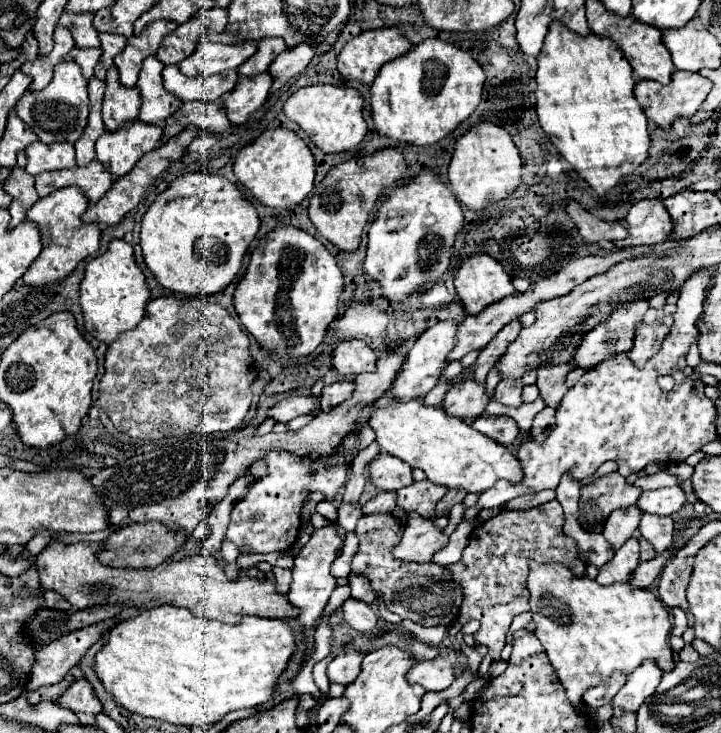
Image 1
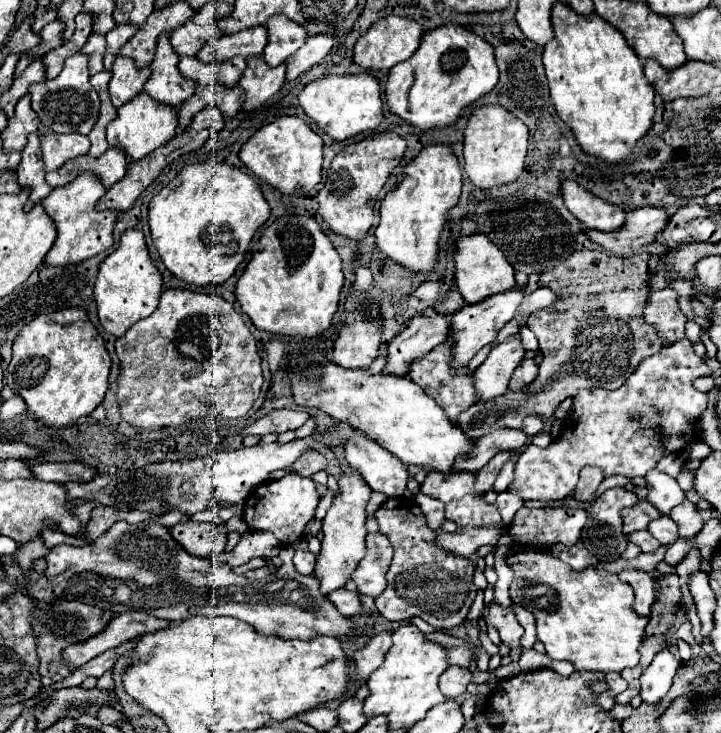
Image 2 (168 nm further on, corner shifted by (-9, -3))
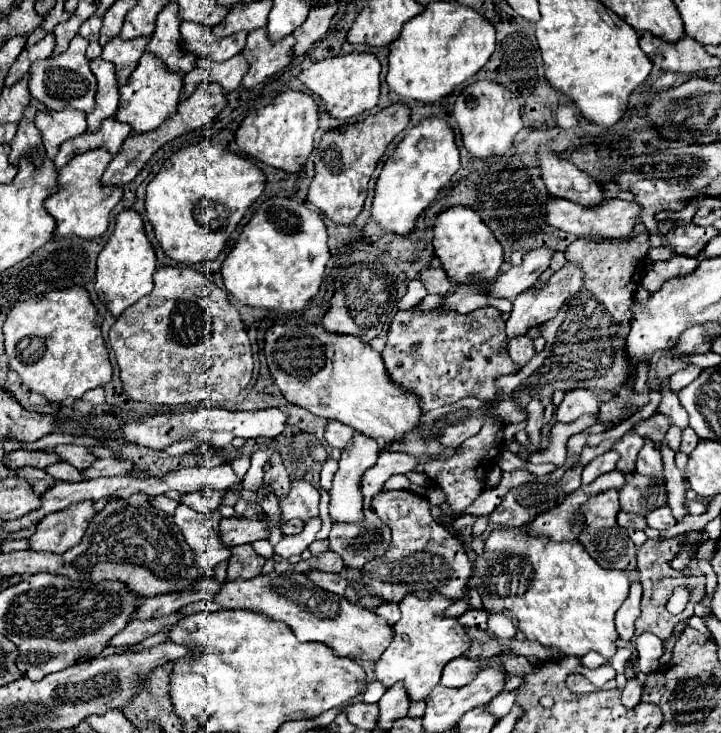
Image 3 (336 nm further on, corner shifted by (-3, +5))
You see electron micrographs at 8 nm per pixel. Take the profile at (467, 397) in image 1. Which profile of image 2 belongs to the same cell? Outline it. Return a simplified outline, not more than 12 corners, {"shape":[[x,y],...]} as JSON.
{"shape":[[520,335],[496,345],[474,371],[478,397],[506,393],[526,349]]}

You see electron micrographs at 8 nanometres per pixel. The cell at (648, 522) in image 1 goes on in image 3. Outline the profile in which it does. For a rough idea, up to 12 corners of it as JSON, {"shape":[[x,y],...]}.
{"shape":[[666,505],[646,517],[650,527],[664,531],[676,523]]}

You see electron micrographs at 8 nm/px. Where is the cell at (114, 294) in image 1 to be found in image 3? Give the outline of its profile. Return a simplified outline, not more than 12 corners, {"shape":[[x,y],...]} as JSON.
{"shape":[[118,213],[96,291],[118,317],[152,289],[156,255],[140,215]]}

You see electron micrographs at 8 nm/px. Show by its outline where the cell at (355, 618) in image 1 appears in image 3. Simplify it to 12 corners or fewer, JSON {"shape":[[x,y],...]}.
{"shape":[[310,571],[322,589],[344,595],[348,581],[338,573]]}

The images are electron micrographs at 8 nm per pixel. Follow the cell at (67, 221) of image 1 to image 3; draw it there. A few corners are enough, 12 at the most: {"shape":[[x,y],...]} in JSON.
{"shape":[[76,155],[44,201],[54,237],[96,239],[122,189],[100,185],[112,155]]}

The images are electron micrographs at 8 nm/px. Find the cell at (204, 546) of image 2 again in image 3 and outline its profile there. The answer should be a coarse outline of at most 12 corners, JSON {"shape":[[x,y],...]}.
{"shape":[[220,519],[218,537],[228,547],[264,539],[260,521]]}

